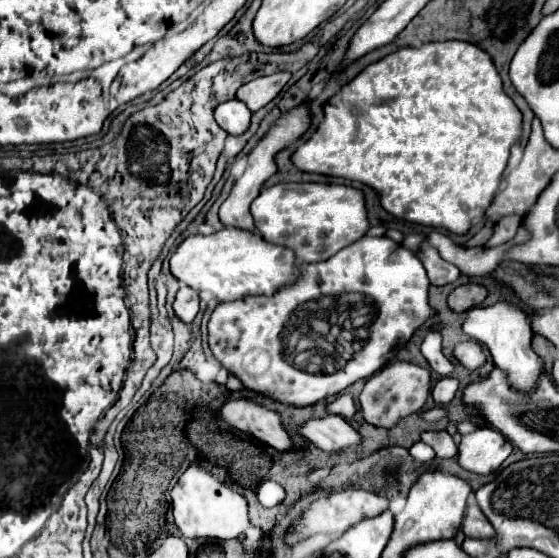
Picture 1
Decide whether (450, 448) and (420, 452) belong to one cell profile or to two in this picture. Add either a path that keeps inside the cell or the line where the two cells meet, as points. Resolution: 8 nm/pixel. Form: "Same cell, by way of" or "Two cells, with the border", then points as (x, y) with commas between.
Two cells, with the border (421, 440), (425, 444), (428, 444), (436, 452), (436, 460)

